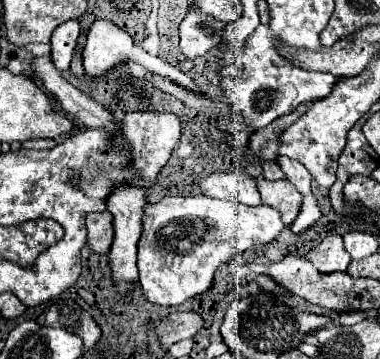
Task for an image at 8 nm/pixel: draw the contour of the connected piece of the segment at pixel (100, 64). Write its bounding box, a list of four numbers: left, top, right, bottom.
[83,19,201,93]

